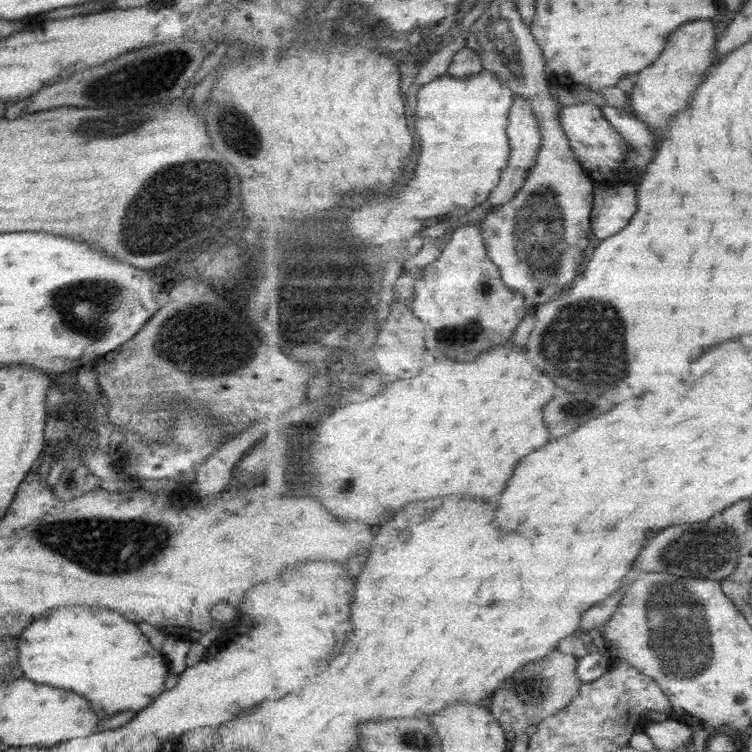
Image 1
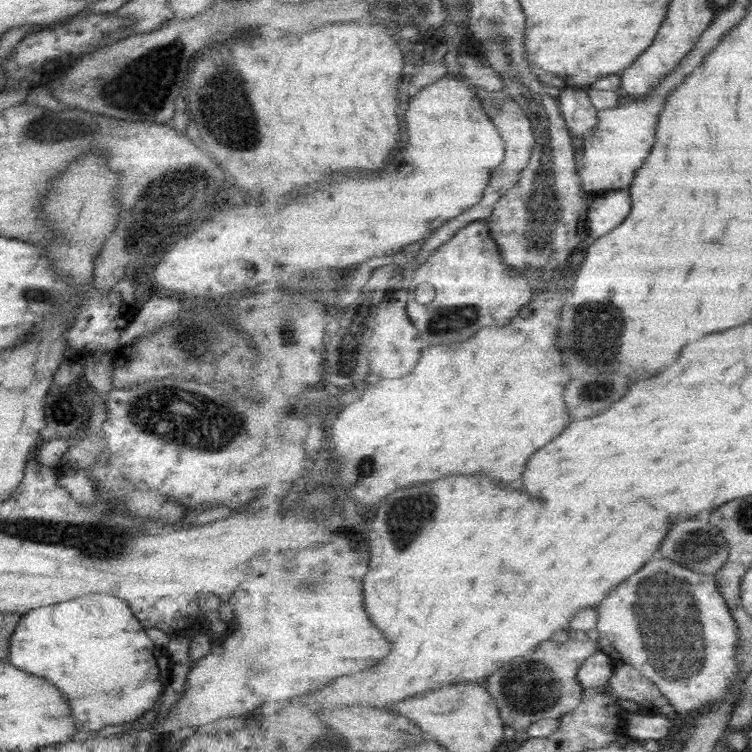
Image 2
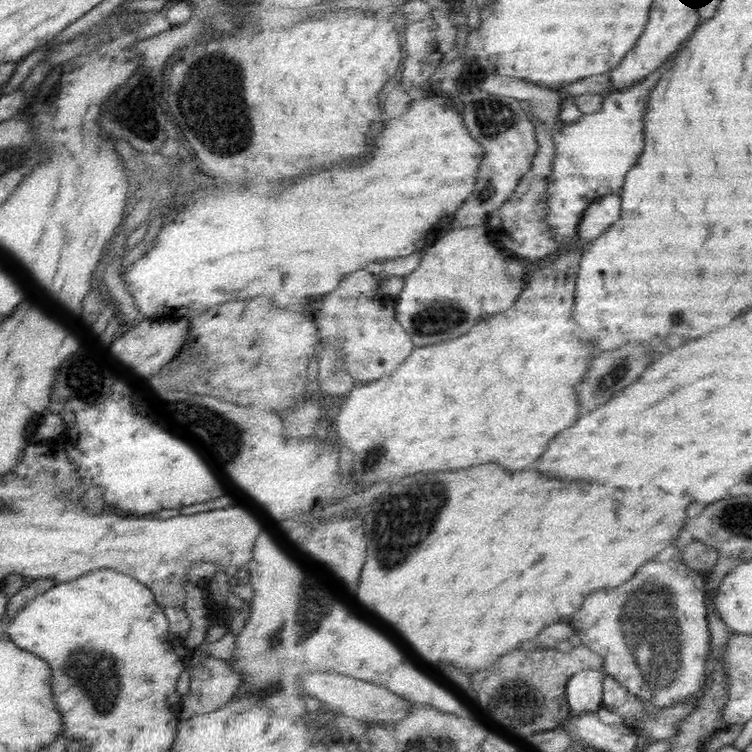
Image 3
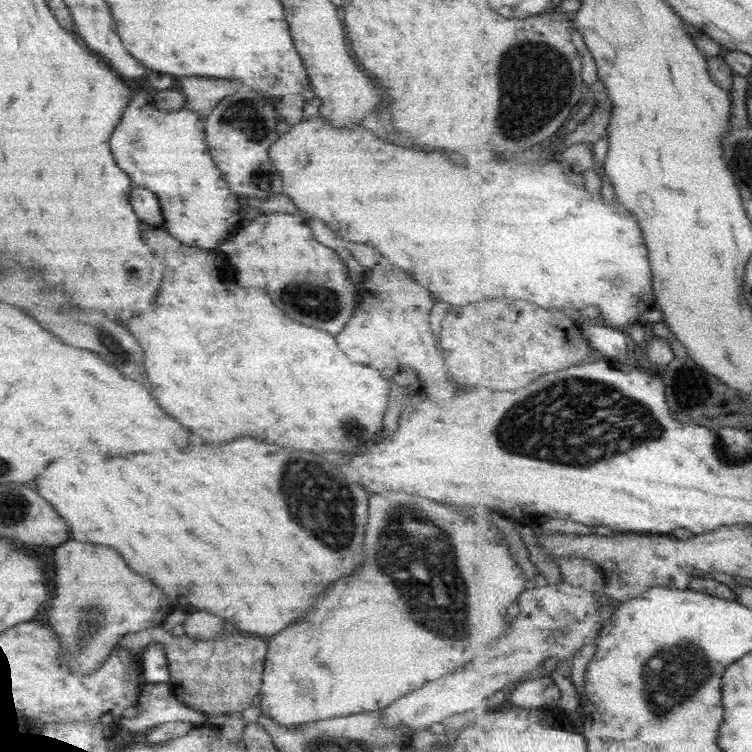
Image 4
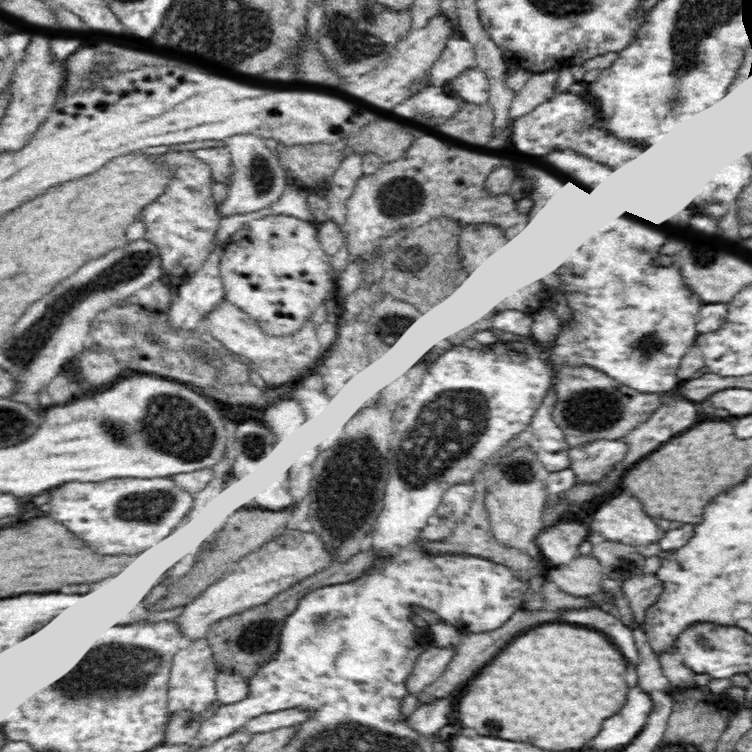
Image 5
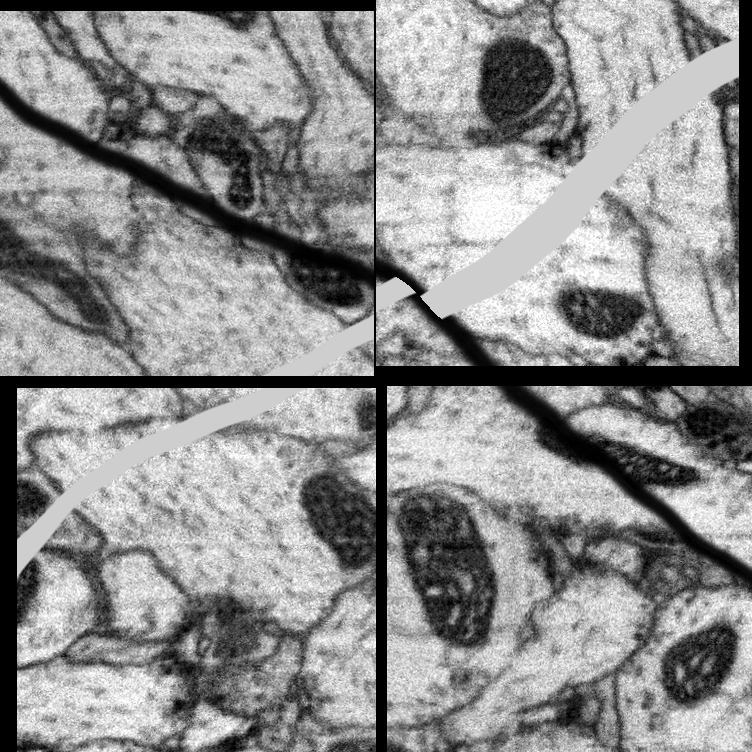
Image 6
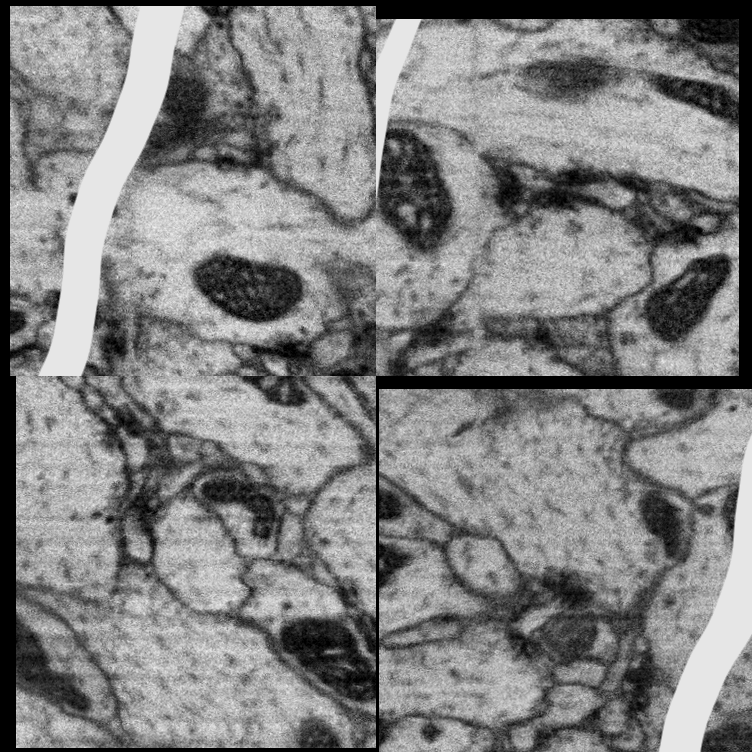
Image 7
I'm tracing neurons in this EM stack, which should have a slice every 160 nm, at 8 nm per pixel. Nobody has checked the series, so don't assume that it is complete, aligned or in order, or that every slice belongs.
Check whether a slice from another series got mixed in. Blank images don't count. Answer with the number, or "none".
5

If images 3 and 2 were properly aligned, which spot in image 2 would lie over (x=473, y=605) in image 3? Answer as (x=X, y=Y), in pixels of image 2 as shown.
(x=485, y=592)

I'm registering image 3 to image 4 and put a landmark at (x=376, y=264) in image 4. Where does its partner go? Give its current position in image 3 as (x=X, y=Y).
(x=369, y=271)

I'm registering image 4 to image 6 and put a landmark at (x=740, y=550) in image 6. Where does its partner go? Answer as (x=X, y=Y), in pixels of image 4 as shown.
(x=735, y=514)

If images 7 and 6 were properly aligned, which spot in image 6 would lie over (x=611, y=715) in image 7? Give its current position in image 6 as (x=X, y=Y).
(x=280, y=722)

